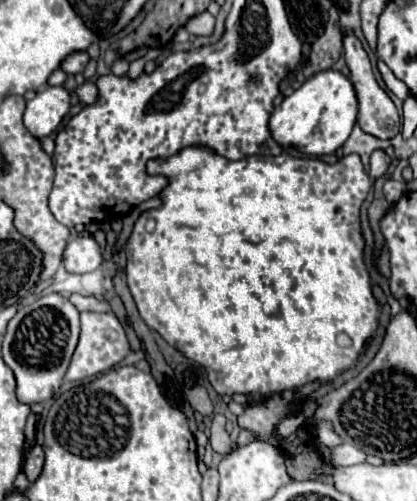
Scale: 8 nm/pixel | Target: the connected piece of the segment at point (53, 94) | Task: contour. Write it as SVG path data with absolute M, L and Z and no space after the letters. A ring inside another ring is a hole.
M49 86L27 102L23 116L25 128L35 138L45 138L59 128L69 108L71 108L69 92L63 86Z

